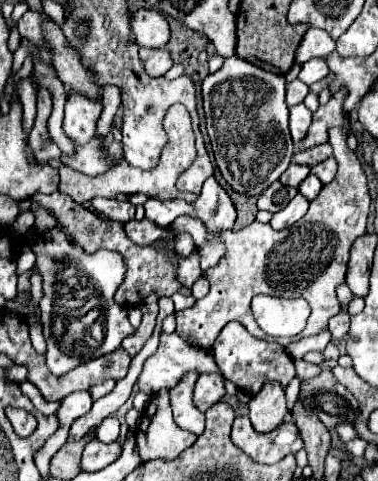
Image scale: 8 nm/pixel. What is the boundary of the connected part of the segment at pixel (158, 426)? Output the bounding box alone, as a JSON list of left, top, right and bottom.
[135,389,197,461]

